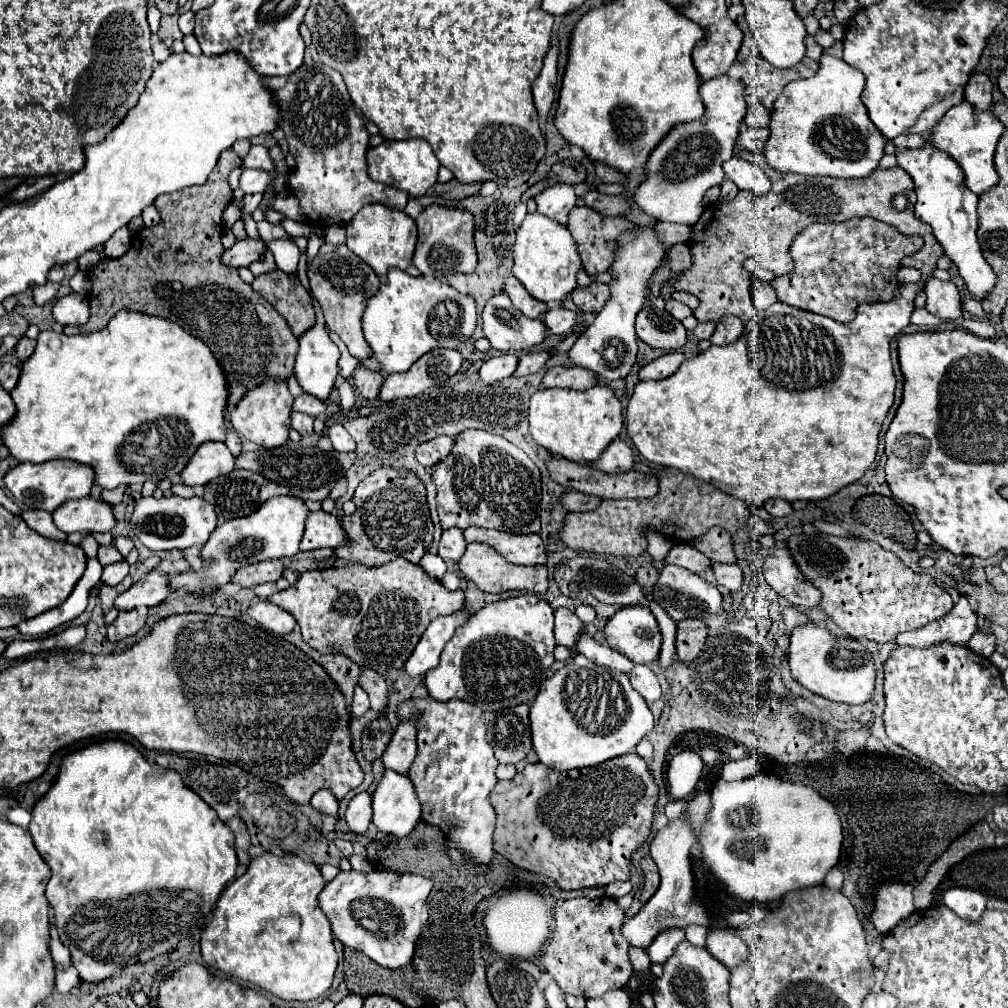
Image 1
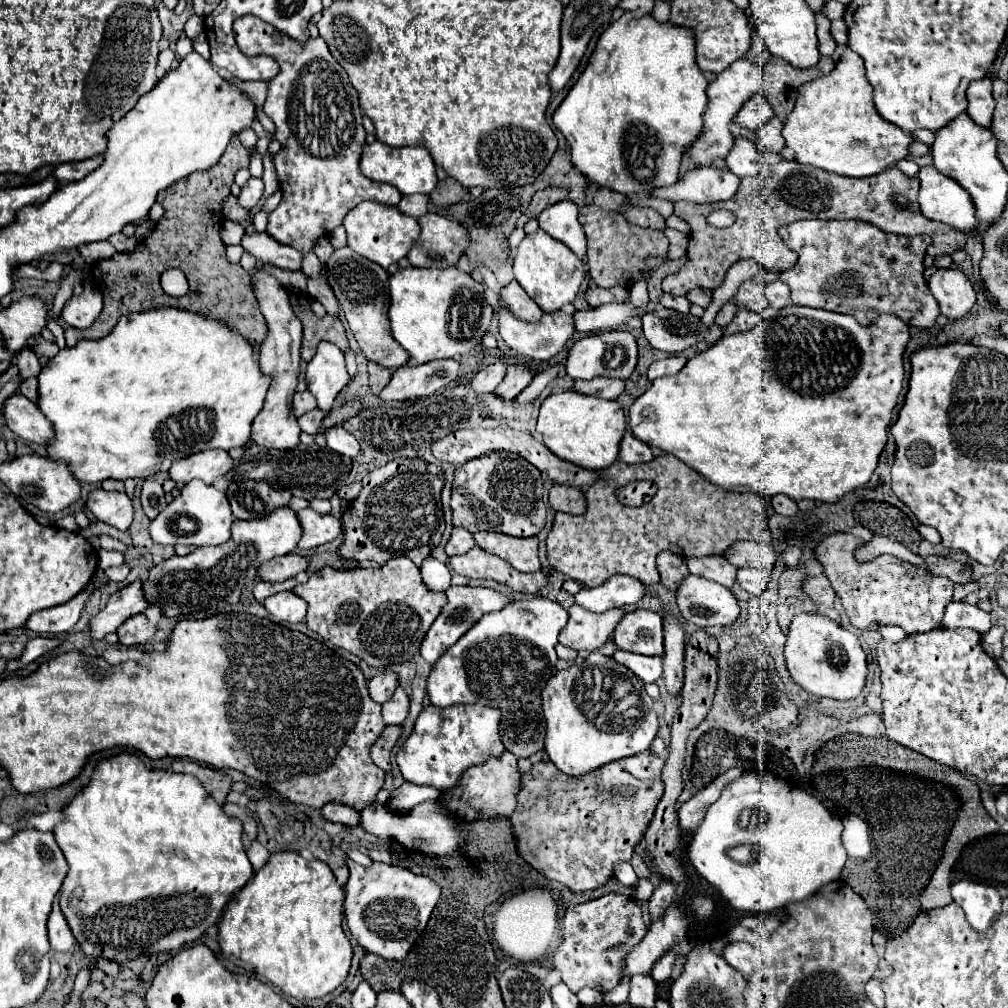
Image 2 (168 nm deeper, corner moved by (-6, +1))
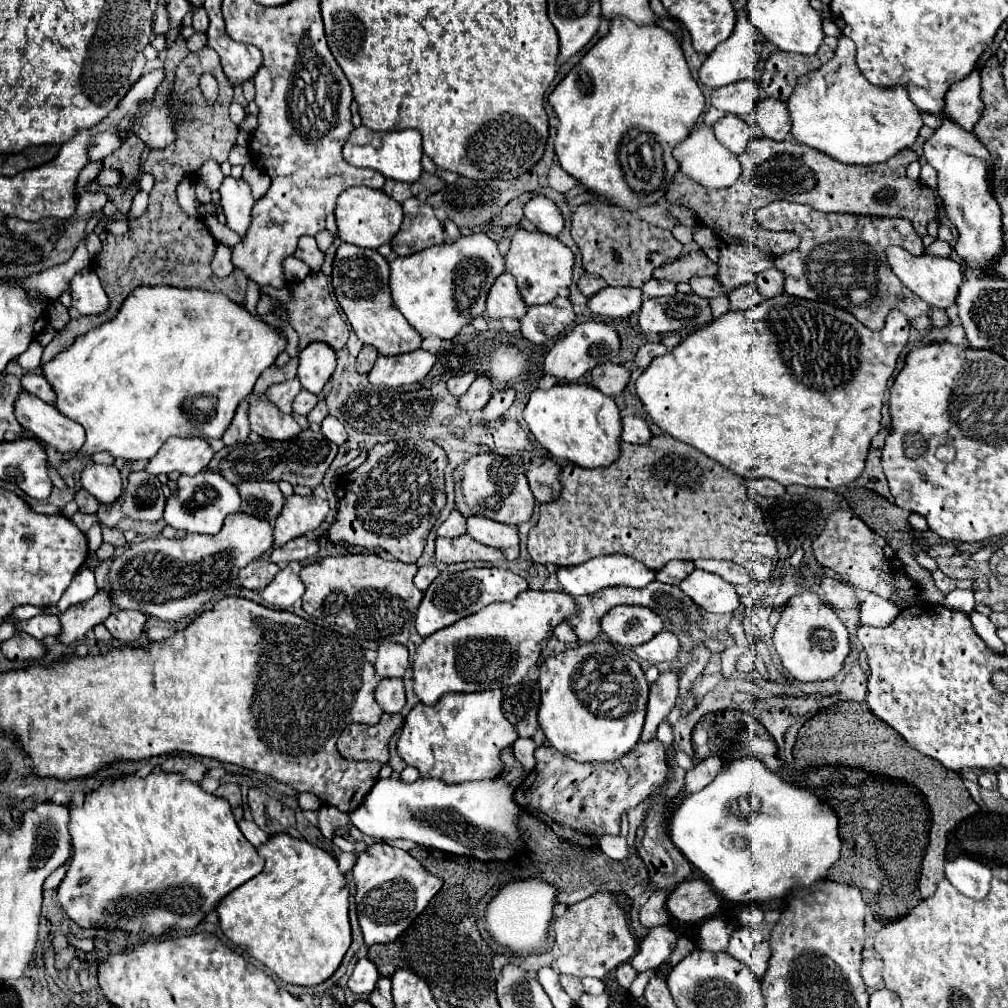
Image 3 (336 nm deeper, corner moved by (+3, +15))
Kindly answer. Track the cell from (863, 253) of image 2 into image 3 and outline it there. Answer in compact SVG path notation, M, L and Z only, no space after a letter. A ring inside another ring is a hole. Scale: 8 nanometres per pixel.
M773 201L773 203L769 203L757 211L757 221L761 227L765 227L769 231L793 231L801 237L801 243L793 253L785 253L781 257L775 257L775 267L785 273L785 293L787 295L811 299L811 301L821 301L821 303L829 303L829 305L835 305L839 309L845 309L847 313L855 315L865 327L875 329L875 331L885 325L885 317L893 307L899 309L907 317L909 325L913 325L919 331L929 329L929 327L945 327L951 323L947 317L947 311L931 307L921 297L911 293L895 277L895 273L887 265L885 249L889 245L899 245L899 247L911 251L913 255L925 253L921 237L915 233L913 225L907 219L901 219L901 217L897 217L897 219L859 217L859 215L849 215L849 213L823 213L823 211L817 211L817 209L813 209L809 205L801 205L801 203Z

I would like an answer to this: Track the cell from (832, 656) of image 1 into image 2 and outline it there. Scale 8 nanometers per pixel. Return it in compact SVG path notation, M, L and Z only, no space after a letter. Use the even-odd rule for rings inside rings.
M812 613L796 615L790 623L784 657L794 683L798 683L812 695L832 699L856 699L866 685L868 663L858 637L828 617Z

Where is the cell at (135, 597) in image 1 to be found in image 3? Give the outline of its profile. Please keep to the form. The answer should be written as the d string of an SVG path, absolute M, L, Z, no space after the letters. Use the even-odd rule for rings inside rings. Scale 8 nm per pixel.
M99 591L93 599L69 607L65 613L59 613L59 619L63 617L63 633L59 633L57 639L65 645L81 641L89 629L111 615L111 605L113 603L109 593Z

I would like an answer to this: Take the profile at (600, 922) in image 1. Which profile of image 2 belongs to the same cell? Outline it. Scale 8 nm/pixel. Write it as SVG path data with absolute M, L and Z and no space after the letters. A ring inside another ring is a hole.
M604 895L594 901L580 903L566 909L562 919L562 941L552 957L554 967L562 973L562 981L578 993L584 987L592 987L600 993L612 991L624 969L626 955L644 937L646 925L642 921L642 911L626 895Z

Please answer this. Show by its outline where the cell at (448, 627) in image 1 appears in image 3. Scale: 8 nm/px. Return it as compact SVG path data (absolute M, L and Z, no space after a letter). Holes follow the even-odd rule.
M491 567L491 569L467 569L461 573L439 573L439 577L429 585L429 589L425 591L423 601L417 607L415 613L415 629L421 637L429 637L435 631L453 625L455 621L477 613L479 609L483 609L489 603L495 601L513 601L519 593L523 593L525 589L529 589L527 581L509 571L509 569L501 569L501 567Z

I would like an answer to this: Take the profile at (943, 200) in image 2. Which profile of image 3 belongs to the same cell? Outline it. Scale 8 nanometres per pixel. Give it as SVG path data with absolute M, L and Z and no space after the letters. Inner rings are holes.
M923 165L921 169L921 183L927 185L929 189L937 189L937 175L931 165Z

